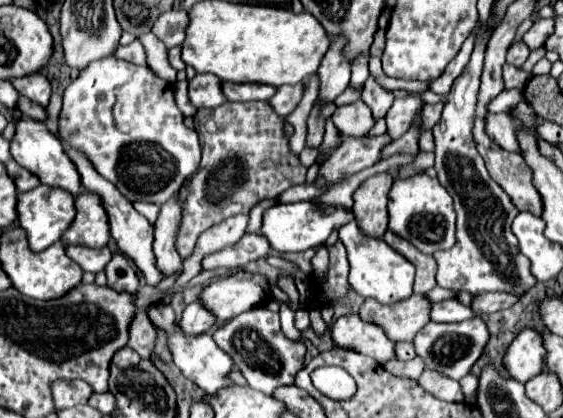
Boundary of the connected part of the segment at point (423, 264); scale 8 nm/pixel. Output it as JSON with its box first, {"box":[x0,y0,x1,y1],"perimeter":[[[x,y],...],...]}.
{"box":[383,230,437,294],"perimeter":[[[391,230],[385,232],[383,240],[385,240],[391,248],[395,248],[397,252],[401,252],[401,254],[417,268],[417,278],[415,278],[415,286],[413,286],[413,292],[415,292],[415,294],[425,294],[425,292],[429,292],[431,288],[435,288],[437,264],[435,264],[435,258],[433,258],[433,256],[419,252],[411,242],[403,240],[401,236],[393,234]]]}

